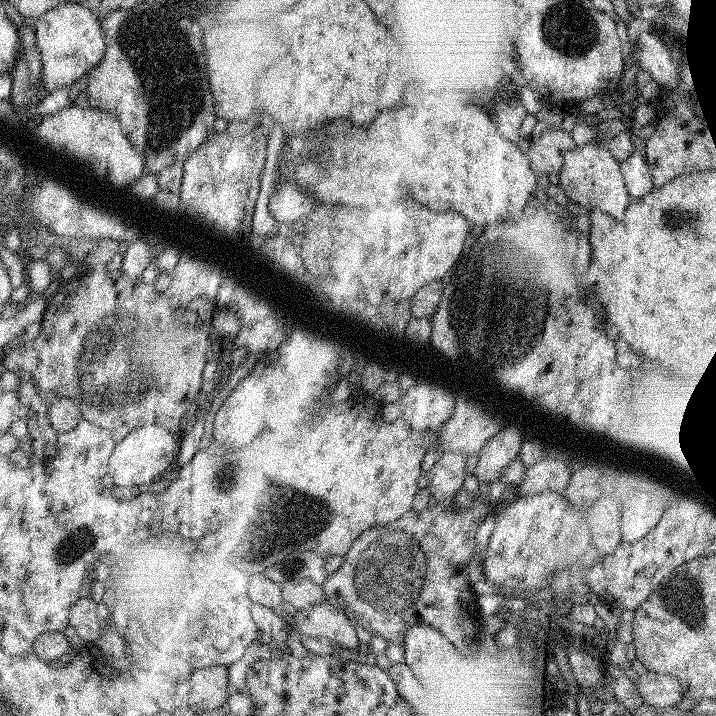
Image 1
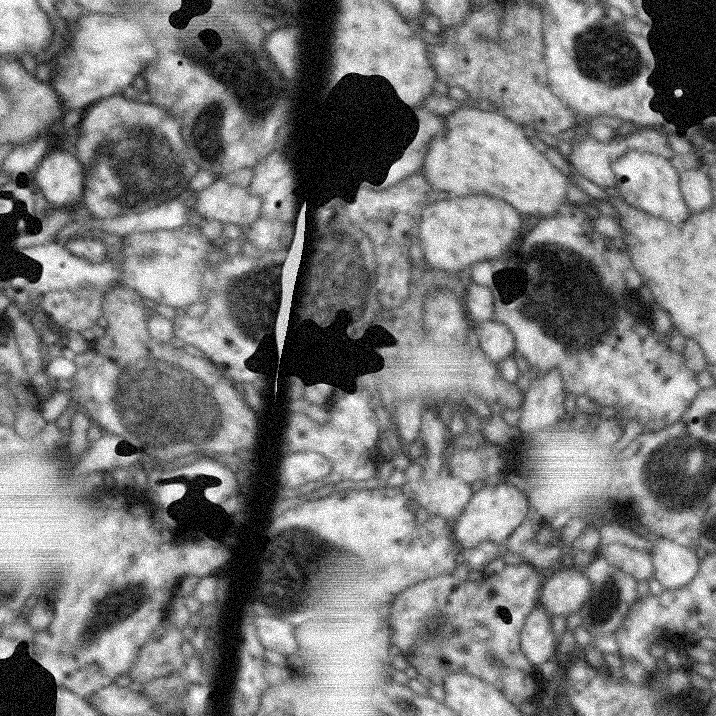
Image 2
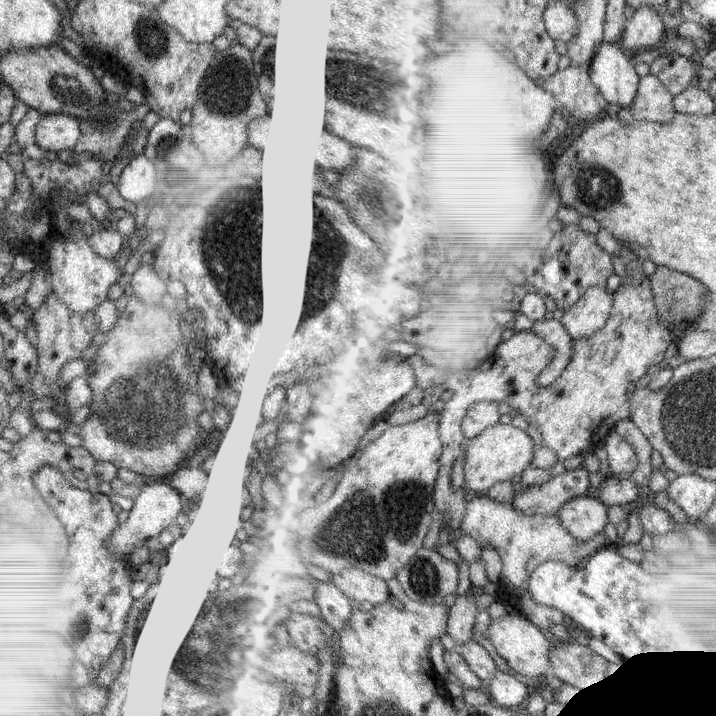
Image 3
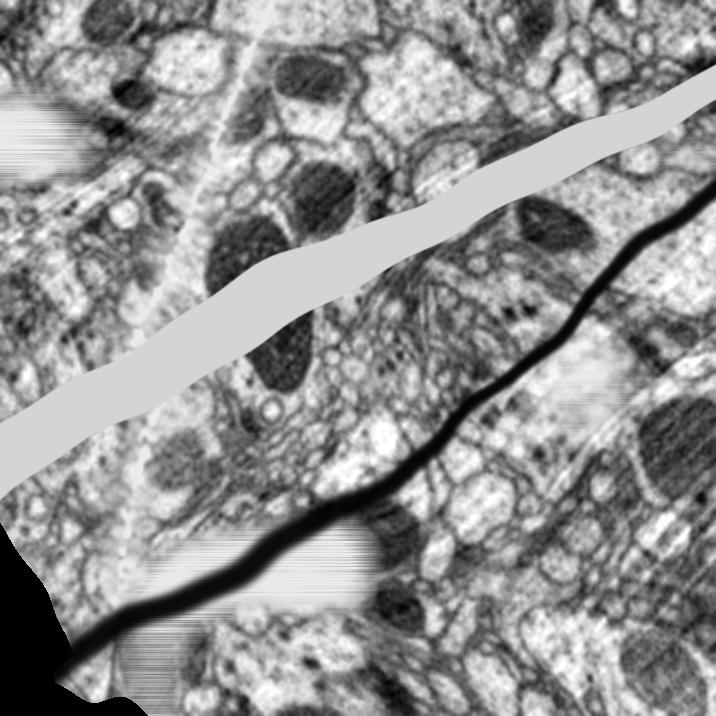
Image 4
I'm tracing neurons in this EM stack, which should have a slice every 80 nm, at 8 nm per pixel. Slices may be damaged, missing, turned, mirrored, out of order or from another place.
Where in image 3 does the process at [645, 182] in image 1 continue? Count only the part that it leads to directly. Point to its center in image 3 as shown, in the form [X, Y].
[654, 102]

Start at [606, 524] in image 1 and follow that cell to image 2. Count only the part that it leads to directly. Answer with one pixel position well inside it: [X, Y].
[637, 564]

